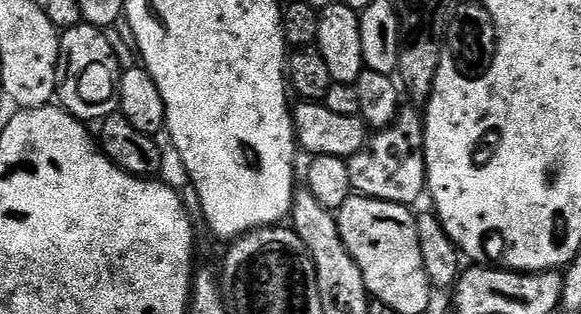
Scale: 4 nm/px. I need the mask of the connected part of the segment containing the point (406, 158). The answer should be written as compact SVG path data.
M404 105L400 109L397 124L386 126L383 130L374 131L368 137L365 145L353 157L346 159L349 184L354 193L373 200L385 200L393 204L401 204L408 208L414 207L414 202L422 194L424 197L427 190L427 161L423 158L423 127L425 118L420 111L418 114L414 109L418 110L414 105Z

